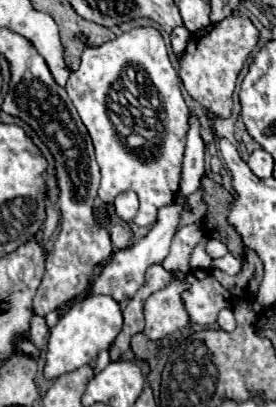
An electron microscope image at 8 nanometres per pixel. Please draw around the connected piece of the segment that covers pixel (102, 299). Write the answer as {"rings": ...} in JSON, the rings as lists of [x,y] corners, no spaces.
{"rings":[[[95,295],[95,297],[87,297],[85,301],[73,305],[69,309],[69,313],[65,313],[49,333],[43,377],[45,379],[57,379],[59,375],[71,373],[71,371],[75,371],[87,363],[93,363],[99,351],[111,347],[111,343],[115,341],[121,327],[123,327],[121,307],[111,297]]]}

